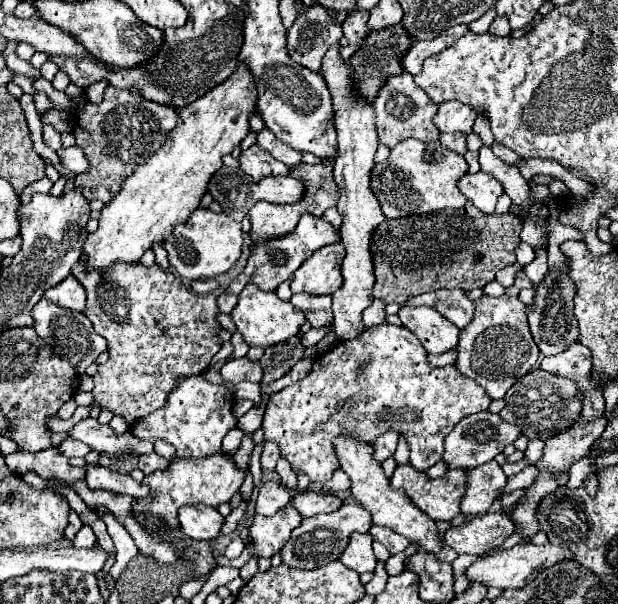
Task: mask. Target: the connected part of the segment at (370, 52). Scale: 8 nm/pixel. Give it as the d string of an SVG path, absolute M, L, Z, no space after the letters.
M394 24L392 28L382 28L382 30L374 30L370 32L360 48L348 58L348 68L352 68L352 76L356 76L356 88L360 88L360 96L364 96L364 100L376 100L376 92L380 92L384 80L388 80L388 76L396 76L404 72L402 66L402 58L404 52L408 52L408 48L412 48L414 40L412 36L408 36L408 30L404 28L404 24Z

